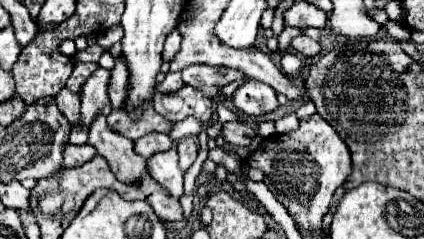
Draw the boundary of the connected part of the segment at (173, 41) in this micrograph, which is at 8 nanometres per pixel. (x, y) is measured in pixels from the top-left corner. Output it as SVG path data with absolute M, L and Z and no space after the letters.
M174 29L172 35L168 35L168 39L166 39L166 43L164 43L164 51L162 51L162 59L164 59L164 61L172 61L172 59L174 59L174 55L176 55L178 49L180 49L180 41L182 41L182 37L180 37L180 33L176 33L176 29Z

